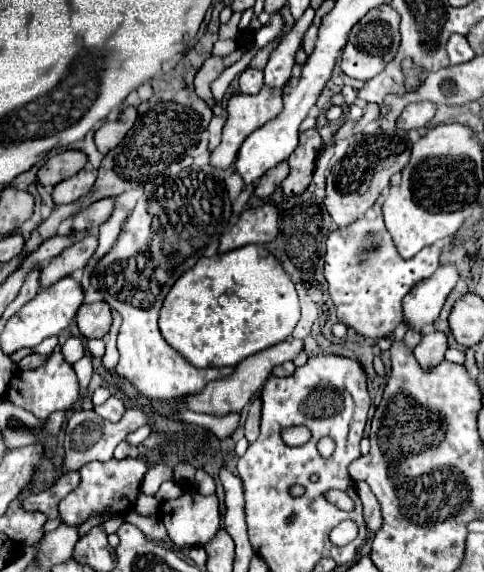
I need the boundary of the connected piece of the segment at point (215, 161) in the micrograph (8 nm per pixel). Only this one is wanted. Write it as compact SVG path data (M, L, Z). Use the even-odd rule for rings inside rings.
M262 88L258 94L248 96L248 94L236 94L228 100L228 118L224 124L224 132L222 132L222 142L210 152L210 164L214 168L230 168L238 156L238 150L242 146L242 142L248 138L248 134L252 134L254 130L258 130L262 124L266 124L268 120L272 120L274 116L280 114L280 102L282 102L282 90L280 88Z

